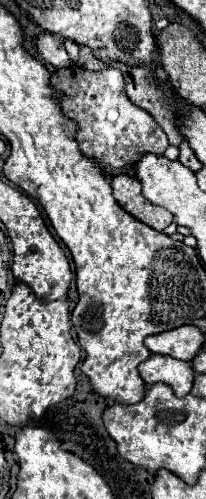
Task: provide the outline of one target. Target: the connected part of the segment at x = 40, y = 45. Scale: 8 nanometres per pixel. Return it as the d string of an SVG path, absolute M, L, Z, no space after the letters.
M36 34L32 36L34 40L34 48L36 48L36 54L50 66L54 66L56 70L58 68L70 68L72 66L72 60L68 58L66 50L64 50L64 40L60 36L54 36L54 34Z

